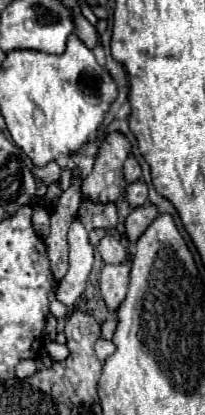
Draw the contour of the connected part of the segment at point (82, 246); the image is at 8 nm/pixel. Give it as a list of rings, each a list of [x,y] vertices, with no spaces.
[[[75,219],[69,227],[69,271],[59,283],[55,295],[57,301],[71,309],[83,293],[91,267],[93,267],[93,247],[87,241],[85,225],[79,219]]]

